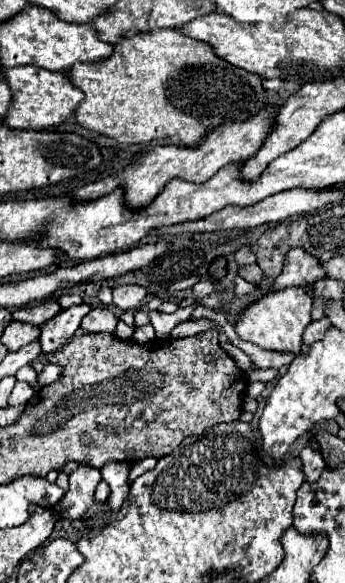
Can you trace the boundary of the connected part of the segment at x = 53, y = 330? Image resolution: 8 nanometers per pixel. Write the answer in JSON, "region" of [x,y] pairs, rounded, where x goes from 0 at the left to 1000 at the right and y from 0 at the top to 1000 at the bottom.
{"region":[[[212,523],[188,533],[177,533],[177,540],[159,540],[154,547],[142,547],[142,554],[125,557],[119,564],[119,595],[125,605],[154,605],[165,599],[177,599],[188,588],[200,588],[200,581],[217,575],[217,568],[229,564],[229,554],[241,547],[241,540],[258,537],[258,523]]]}

